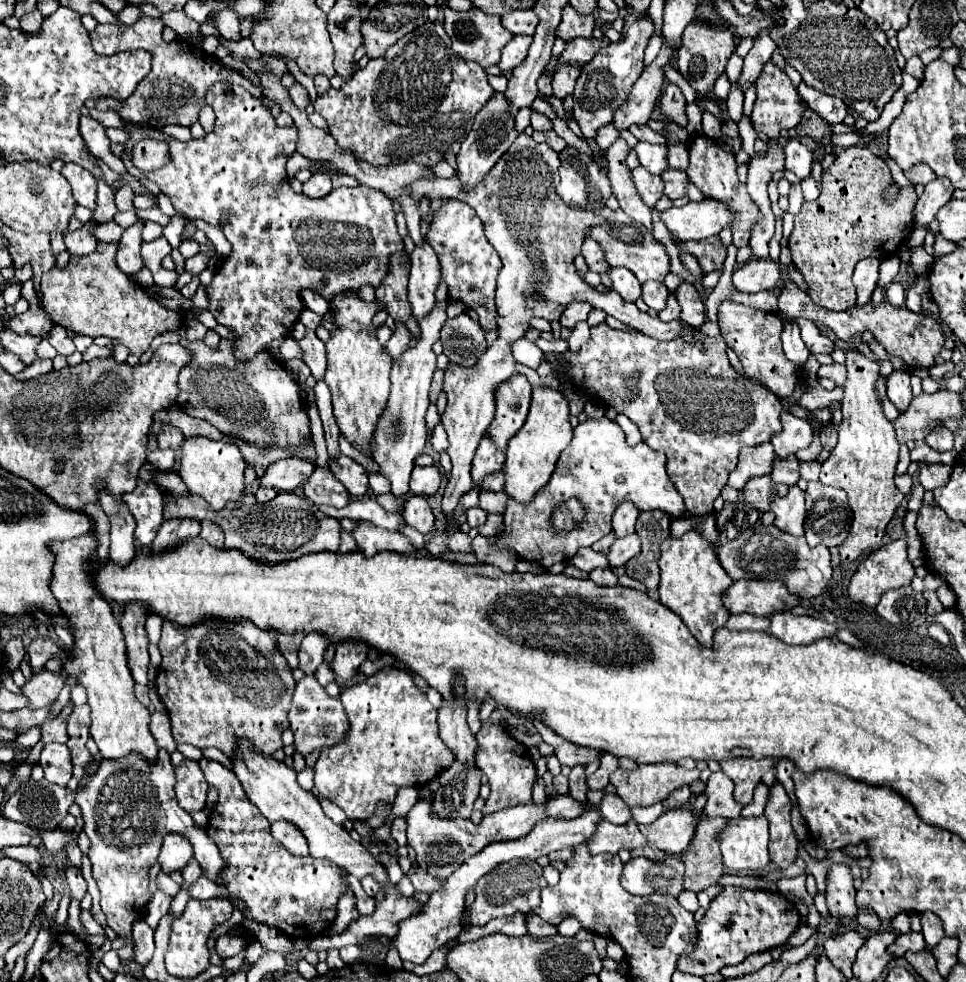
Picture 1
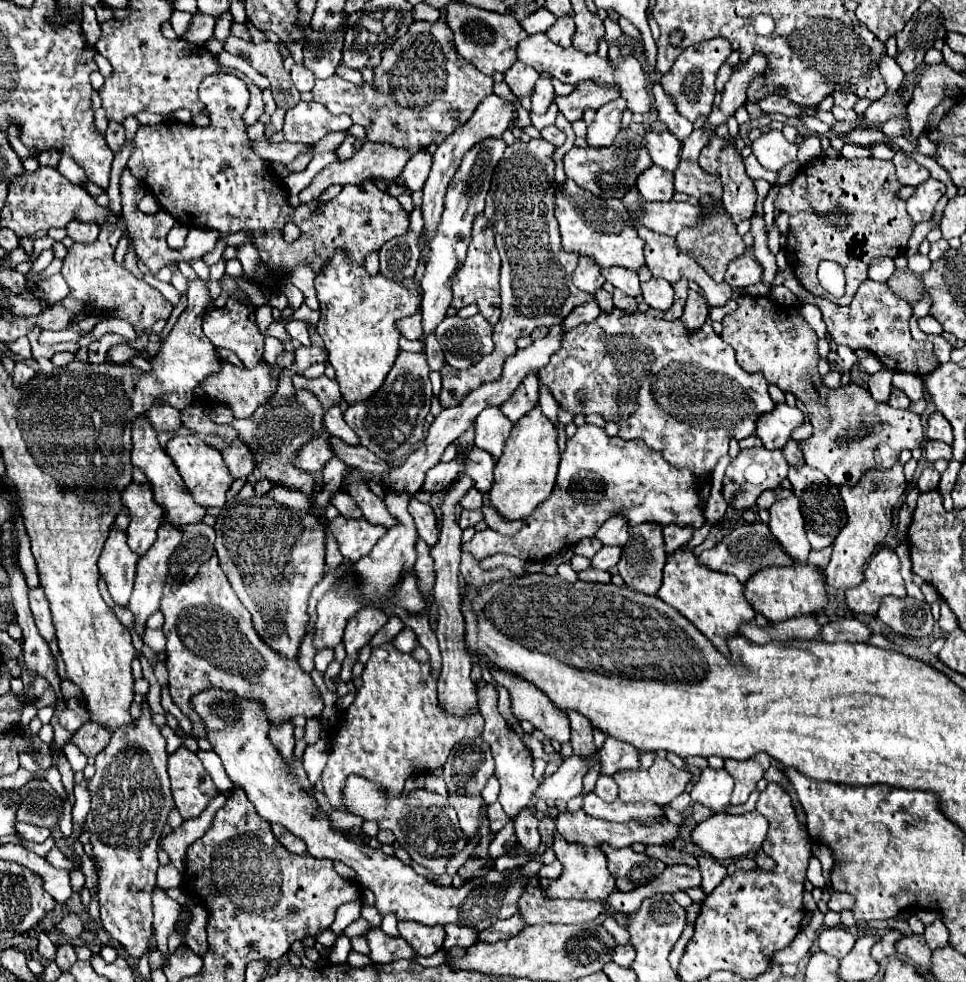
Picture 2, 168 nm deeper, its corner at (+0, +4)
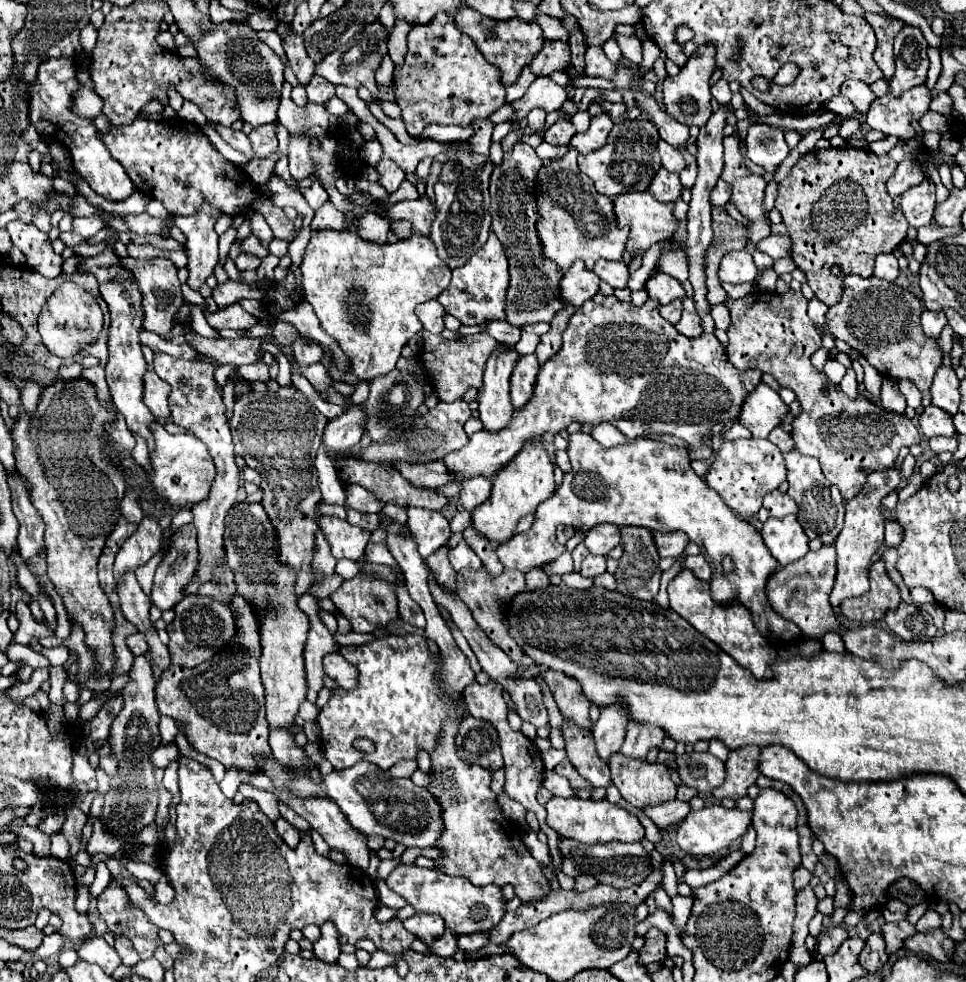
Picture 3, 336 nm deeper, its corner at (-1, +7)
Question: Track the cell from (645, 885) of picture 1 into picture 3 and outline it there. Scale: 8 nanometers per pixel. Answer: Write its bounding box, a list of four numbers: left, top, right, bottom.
[558,837,652,889]

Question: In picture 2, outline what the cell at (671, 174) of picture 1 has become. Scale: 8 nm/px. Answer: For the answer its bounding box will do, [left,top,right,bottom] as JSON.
[673,128,721,200]

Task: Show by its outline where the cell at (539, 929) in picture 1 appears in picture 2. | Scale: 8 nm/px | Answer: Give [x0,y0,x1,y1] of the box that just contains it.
[481,914,527,940]

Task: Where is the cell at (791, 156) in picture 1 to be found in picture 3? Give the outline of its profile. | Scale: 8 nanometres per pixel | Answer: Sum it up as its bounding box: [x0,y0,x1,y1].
[746,123,790,173]

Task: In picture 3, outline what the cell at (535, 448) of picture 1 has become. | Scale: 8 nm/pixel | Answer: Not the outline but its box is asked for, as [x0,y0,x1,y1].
[472,443,554,545]

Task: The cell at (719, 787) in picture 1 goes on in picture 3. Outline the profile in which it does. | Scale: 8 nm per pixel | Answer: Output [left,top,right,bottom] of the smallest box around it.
[676,753,726,795]

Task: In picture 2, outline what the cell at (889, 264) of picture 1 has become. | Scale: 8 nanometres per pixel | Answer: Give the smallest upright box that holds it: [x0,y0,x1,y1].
[777,266,939,374]

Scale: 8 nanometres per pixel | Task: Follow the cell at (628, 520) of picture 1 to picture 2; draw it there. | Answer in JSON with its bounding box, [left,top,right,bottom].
[595,514,629,546]

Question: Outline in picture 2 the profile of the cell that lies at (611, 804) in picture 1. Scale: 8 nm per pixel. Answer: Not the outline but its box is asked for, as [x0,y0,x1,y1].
[595,776,617,802]

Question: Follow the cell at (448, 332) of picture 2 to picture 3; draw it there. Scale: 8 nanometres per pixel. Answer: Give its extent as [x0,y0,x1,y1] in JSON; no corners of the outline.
[486,321,522,347]

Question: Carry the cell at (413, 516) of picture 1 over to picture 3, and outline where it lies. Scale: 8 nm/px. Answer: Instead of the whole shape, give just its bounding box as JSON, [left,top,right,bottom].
[408,507,450,559]

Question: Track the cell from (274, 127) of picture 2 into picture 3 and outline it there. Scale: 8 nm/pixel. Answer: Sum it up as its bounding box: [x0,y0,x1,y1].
[248,121,278,159]

